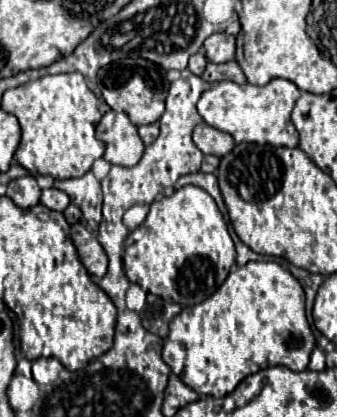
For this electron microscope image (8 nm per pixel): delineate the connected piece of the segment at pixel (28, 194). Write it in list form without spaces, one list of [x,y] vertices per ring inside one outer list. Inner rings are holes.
[[[26,175],[26,177],[18,177],[14,181],[8,183],[8,191],[6,195],[22,209],[28,209],[28,207],[34,207],[40,203],[40,187],[36,183],[36,179],[32,175]]]

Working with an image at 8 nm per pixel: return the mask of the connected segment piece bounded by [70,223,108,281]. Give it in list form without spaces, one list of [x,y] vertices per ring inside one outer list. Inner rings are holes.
[[[74,223],[70,235],[86,271],[92,275],[92,279],[102,279],[108,269],[108,257],[98,239],[82,223]]]

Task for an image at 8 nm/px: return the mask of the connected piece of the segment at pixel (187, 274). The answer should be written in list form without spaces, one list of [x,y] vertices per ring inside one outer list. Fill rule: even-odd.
[[[186,185],[174,191],[172,197],[154,201],[150,205],[144,223],[138,229],[134,229],[124,243],[124,271],[128,281],[140,285],[146,293],[158,295],[182,307],[196,305],[206,297],[210,297],[224,283],[234,261],[236,261],[236,251],[234,251],[232,237],[228,233],[228,225],[222,213],[218,211],[214,199],[196,185]]]

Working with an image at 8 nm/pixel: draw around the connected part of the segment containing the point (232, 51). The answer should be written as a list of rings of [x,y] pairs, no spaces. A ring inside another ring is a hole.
[[[214,33],[204,43],[206,59],[212,63],[226,63],[236,55],[236,37],[226,33]]]

